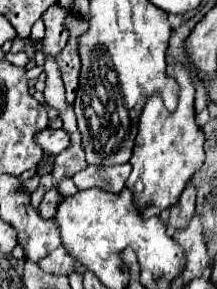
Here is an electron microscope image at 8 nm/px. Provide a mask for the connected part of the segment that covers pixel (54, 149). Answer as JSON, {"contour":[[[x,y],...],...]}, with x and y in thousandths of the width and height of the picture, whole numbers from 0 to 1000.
{"contour":[[[207,446],[161,467],[161,495],[226,536],[272,536],[318,502],[318,467],[300,446]]]}

